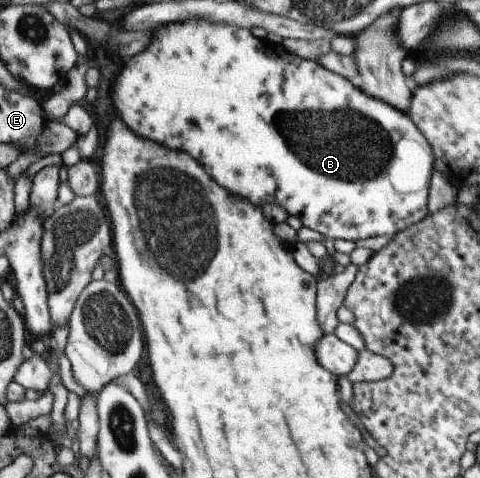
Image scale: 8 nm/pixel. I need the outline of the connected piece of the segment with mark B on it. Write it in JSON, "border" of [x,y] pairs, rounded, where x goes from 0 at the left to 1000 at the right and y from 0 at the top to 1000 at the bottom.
{"border":[[[390,44],[390,48],[356,48],[335,61],[327,61],[319,90],[298,111],[273,119],[260,132],[260,144],[240,169],[240,199],[235,215],[240,228],[248,224],[252,249],[273,262],[281,278],[294,287],[306,287],[315,295],[340,299],[348,291],[348,308],[373,312],[394,320],[406,337],[419,337],[427,354],[435,354],[435,366],[448,370],[448,379],[477,395],[481,404],[494,404],[531,429],[544,425],[581,427],[604,452],[627,458],[635,475],[644,475],[677,492],[685,500],[713,500],[742,506],[746,500],[769,500],[790,492],[823,492],[869,464],[890,450],[890,416],[894,408],[896,379],[902,370],[902,341],[906,326],[902,310],[856,245],[840,236],[835,228],[815,224],[810,215],[794,207],[777,207],[752,190],[748,178],[738,178],[706,153],[685,149],[681,140],[665,136],[658,128],[638,126],[592,103],[583,84],[531,82],[515,61],[494,61],[485,52],[444,52],[431,44]]]}

